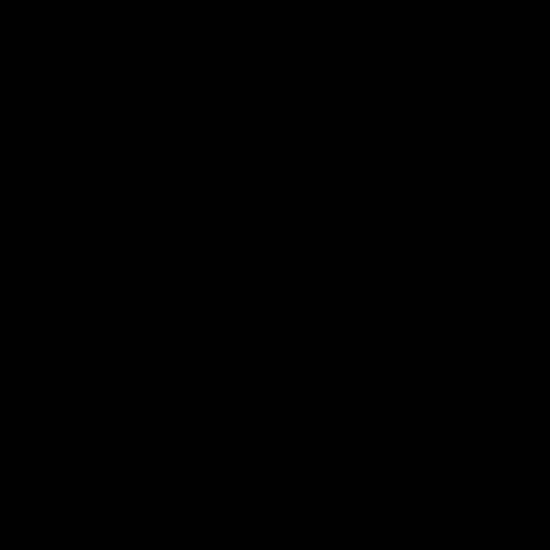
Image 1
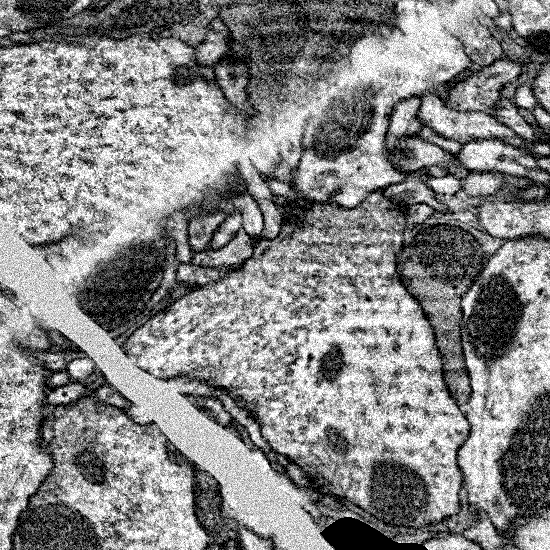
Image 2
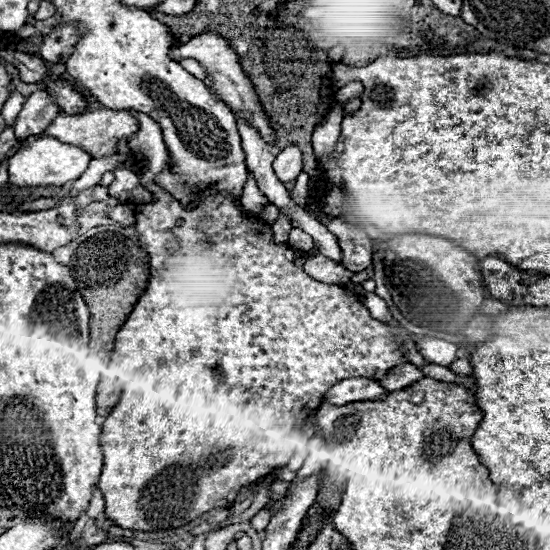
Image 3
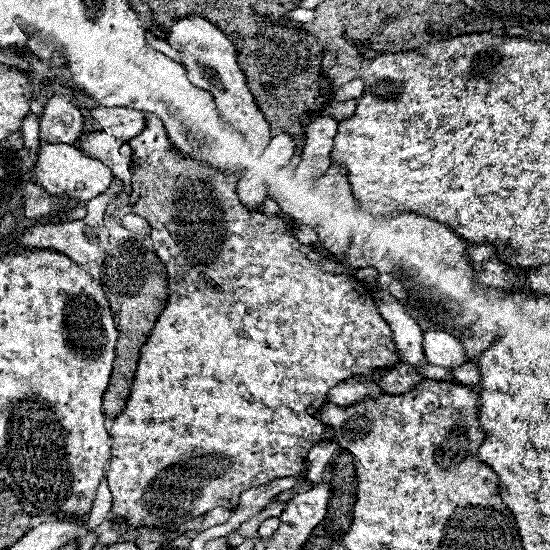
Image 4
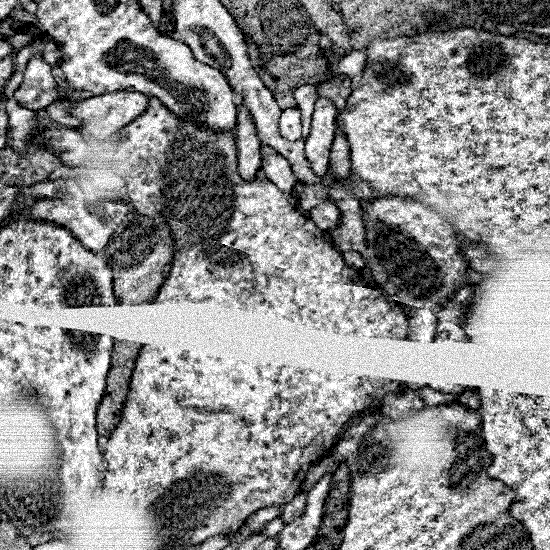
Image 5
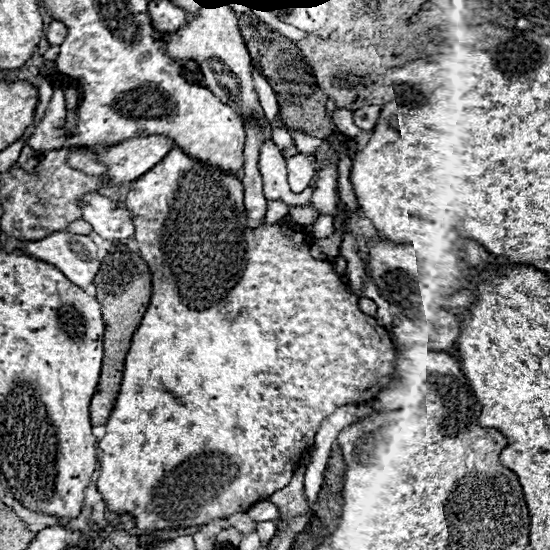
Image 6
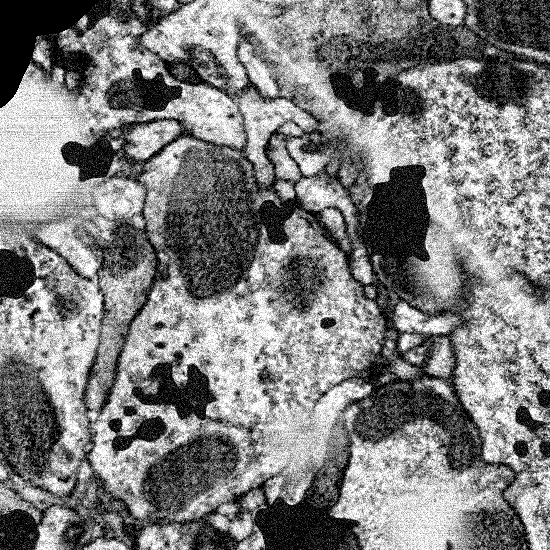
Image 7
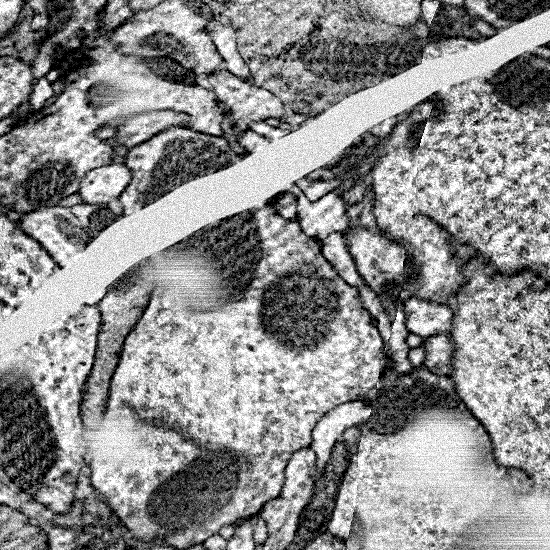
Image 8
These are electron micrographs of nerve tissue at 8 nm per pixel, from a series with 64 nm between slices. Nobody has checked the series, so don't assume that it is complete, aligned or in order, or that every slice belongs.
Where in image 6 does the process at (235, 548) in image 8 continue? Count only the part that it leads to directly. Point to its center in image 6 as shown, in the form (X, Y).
(251, 544)

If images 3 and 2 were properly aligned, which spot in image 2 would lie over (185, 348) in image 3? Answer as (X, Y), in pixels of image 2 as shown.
(366, 336)

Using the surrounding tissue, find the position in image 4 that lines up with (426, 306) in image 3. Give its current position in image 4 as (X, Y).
(440, 300)

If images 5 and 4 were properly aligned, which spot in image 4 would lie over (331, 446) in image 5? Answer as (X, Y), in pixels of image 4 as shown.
(317, 407)

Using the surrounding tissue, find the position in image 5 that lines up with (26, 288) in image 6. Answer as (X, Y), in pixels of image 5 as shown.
(38, 259)

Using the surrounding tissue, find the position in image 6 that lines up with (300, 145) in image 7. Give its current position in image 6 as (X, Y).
(292, 159)

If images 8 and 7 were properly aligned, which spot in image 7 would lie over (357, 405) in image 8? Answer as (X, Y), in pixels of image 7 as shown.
(356, 379)

